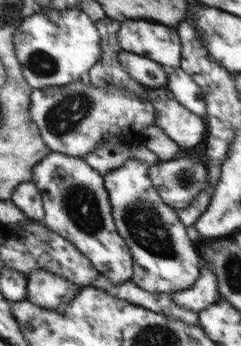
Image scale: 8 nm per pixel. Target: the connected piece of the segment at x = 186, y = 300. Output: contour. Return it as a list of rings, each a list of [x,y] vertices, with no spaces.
[[[207,261],[201,270],[201,278],[194,283],[193,287],[189,290],[174,292],[174,303],[199,315],[218,302],[220,293],[218,277],[214,274],[211,263]]]

